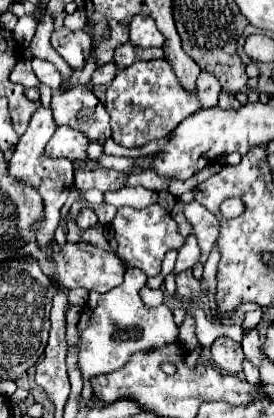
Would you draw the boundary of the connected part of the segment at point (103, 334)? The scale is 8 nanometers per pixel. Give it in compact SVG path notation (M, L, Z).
M129 268L127 278L121 286L99 294L97 302L87 300L81 318L79 318L79 354L77 354L77 366L83 376L83 390L81 398L85 402L91 400L91 376L105 374L121 368L131 354L159 348L165 344L179 342L179 328L173 322L173 314L167 306L159 308L147 308L141 298L139 290L145 286L147 276L139 268Z

